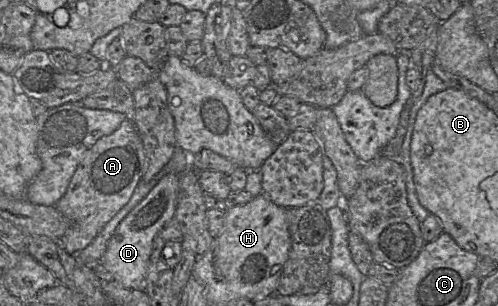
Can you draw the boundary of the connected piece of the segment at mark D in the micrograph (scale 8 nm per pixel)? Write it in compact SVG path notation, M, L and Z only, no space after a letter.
M180 175L163 176L148 195L140 201L120 222L108 241L106 251L101 258L103 267L113 279L122 286L134 290L143 289L146 280L152 245L163 226L175 217L179 194Z

